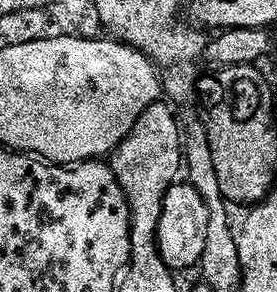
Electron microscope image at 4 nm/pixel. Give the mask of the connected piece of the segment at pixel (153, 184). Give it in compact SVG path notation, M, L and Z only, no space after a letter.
M148 110L144 112L139 123L135 125L133 131L123 143L115 149L111 165L114 170L115 177L121 190L125 194L127 204L131 208L131 252L139 252L139 260L151 260L151 256L159 253L159 223L161 222L161 214L163 213L163 202L167 199L172 191L175 179L179 176L179 170L184 167L184 141L175 133L175 124L171 120L166 120L159 113L159 110Z

